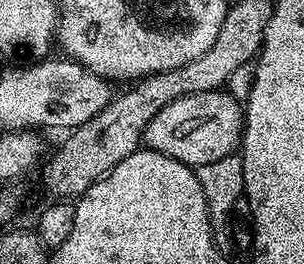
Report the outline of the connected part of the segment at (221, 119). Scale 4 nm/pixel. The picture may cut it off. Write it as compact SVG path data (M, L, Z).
M224 90L190 93L178 97L152 118L144 133L145 145L172 160L180 160L188 167L197 168L220 160L220 156L237 151L245 126L245 111L239 99Z

